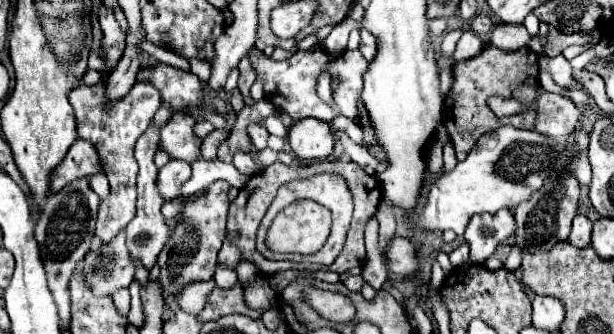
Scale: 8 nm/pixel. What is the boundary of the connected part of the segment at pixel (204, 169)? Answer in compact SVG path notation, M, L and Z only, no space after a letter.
M214 159L214 161L196 161L192 165L192 177L190 177L190 181L182 187L182 195L198 193L200 189L208 187L210 183L214 183L218 179L228 181L236 189L242 189L246 185L246 181L248 181L232 163L222 163L220 159Z

